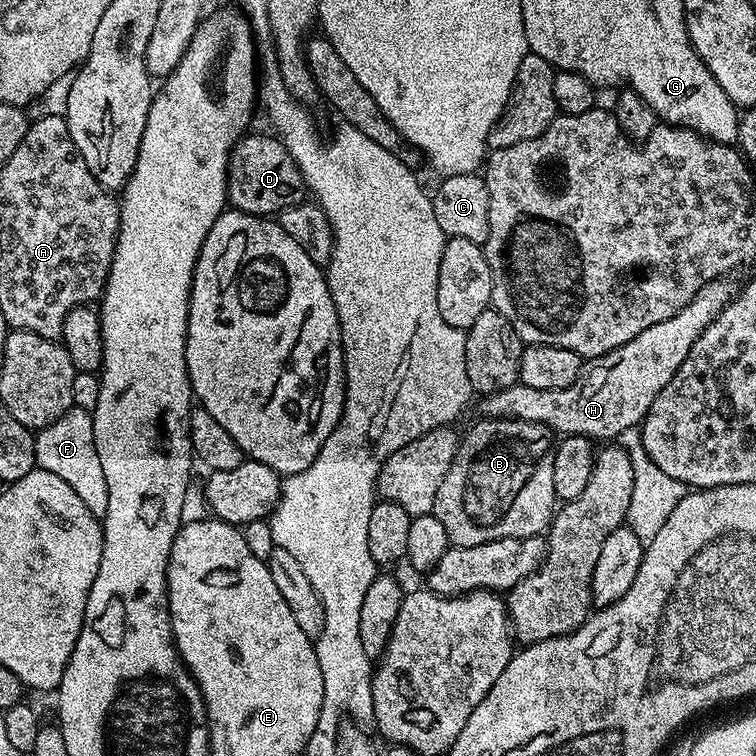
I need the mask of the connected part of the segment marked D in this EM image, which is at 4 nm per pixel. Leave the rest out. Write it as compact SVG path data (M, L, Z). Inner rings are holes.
M272 134L252 135L241 136L240 141L232 147L232 157L228 159L226 200L237 212L249 212L251 216L268 218L301 203L306 196L306 185L299 166L279 138Z

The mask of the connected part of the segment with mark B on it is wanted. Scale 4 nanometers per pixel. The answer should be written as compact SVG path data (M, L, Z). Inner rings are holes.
M480 418L480 421L459 441L456 457L438 486L431 515L442 522L449 545L454 548L482 546L498 538L530 538L547 533L554 513L558 508L554 490L554 451L553 441L548 441L549 429L542 424L525 420L493 420Z

